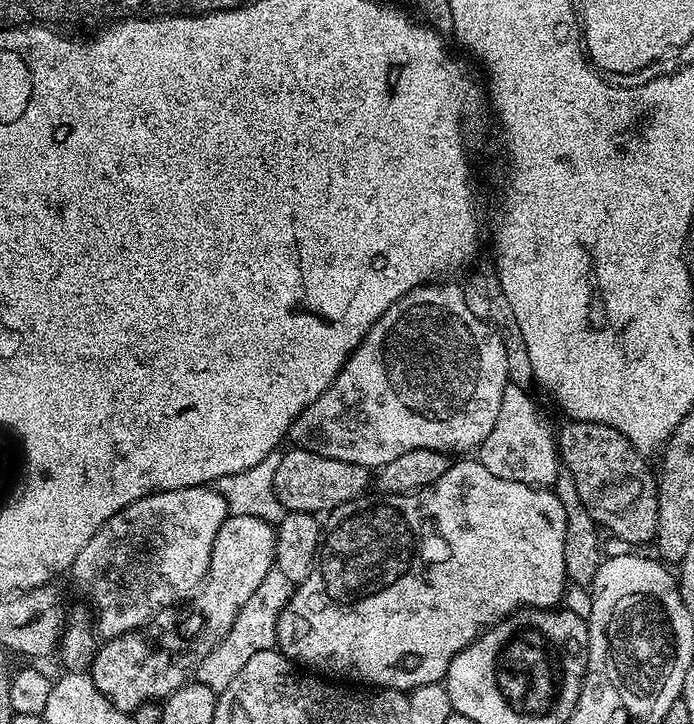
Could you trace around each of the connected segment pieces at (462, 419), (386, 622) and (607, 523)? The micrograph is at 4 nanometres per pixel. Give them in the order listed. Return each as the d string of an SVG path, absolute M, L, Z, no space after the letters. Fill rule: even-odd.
M436 282L431 286L421 286L419 288L412 288L408 293L405 294L402 298L398 298L398 302L394 302L390 306L390 310L386 310L386 314L382 314L374 326L369 330L367 334L364 335L364 340L357 345L356 349L350 353L348 360L345 361L342 366L340 373L334 378L334 382L323 394L318 397L313 404L311 404L306 410L300 412L300 417L294 421L290 429L290 440L293 440L291 443L297 448L305 448L307 452L313 452L314 454L322 454L326 458L338 458L338 462L350 462L354 466L362 466L363 468L369 470L378 470L386 462L394 462L394 458L398 458L398 454L406 454L408 450L438 450L439 452L446 452L449 454L455 454L455 452L460 452L456 454L468 454L471 450L479 449L480 444L488 435L490 430L494 430L494 422L498 422L498 410L502 410L502 394L504 389L508 387L510 381L508 378L508 367L506 366L506 346L502 342L502 338L499 334L496 333L495 328L491 328L486 322L482 322L482 318L474 318L474 314L470 314L470 306L466 306L466 298L464 297L464 289L458 283L456 284L440 284L444 282Z
M476 458L457 460L460 460L457 464L456 461L449 463L442 478L417 492L406 492L403 496L365 494L327 513L322 524L324 572L314 570L303 582L295 585L292 597L288 599L278 618L276 648L283 656L297 665L305 664L300 666L324 678L351 682L356 686L371 686L373 689L411 690L418 686L441 683L448 674L452 659L463 648L470 646L470 642L474 642L485 628L500 623L505 616L511 616L522 608L555 609L559 605L556 603L564 592L564 584L566 585L566 510L562 510L562 502L558 502L555 491L548 486L498 478L498 474L490 474L490 470L486 470L486 466L482 466Z
M568 420L564 429L558 432L558 451L563 467L574 478L578 494L582 497L582 506L594 518L594 522L605 533L613 532L620 540L628 544L651 545L656 539L658 526L658 490L657 477L648 469L645 457L618 430L609 424L599 424L593 420Z

